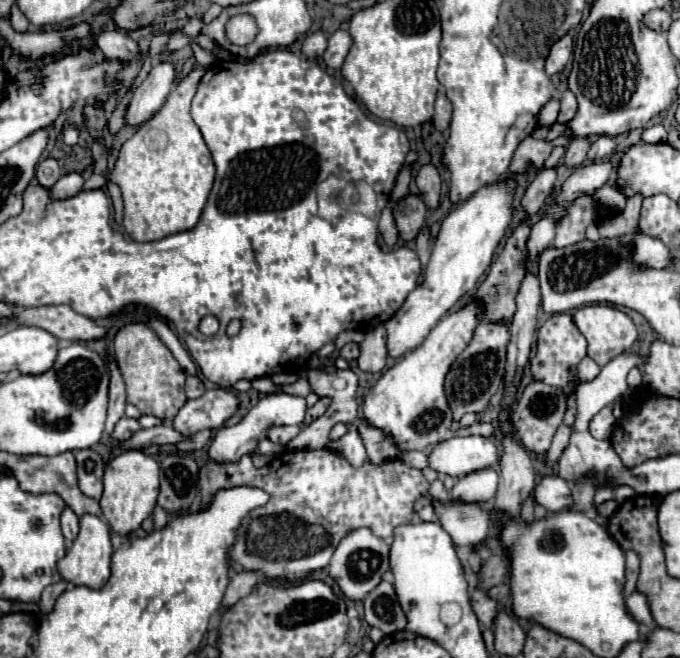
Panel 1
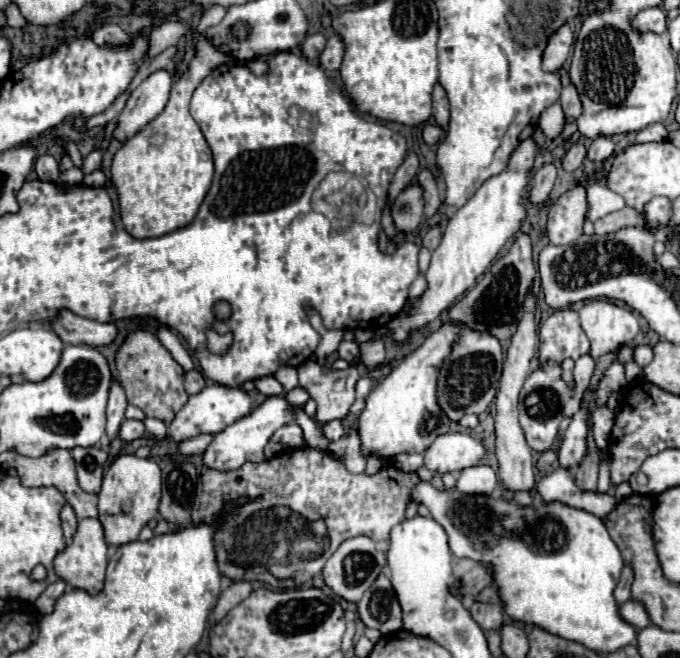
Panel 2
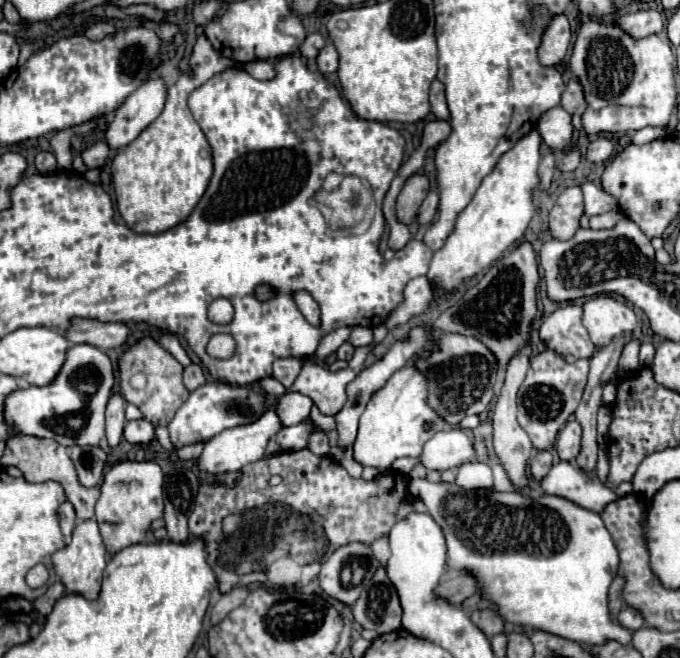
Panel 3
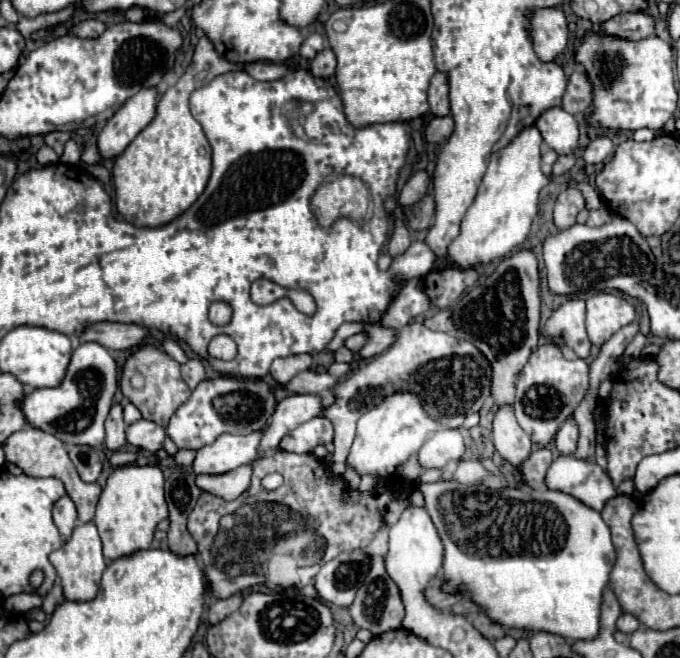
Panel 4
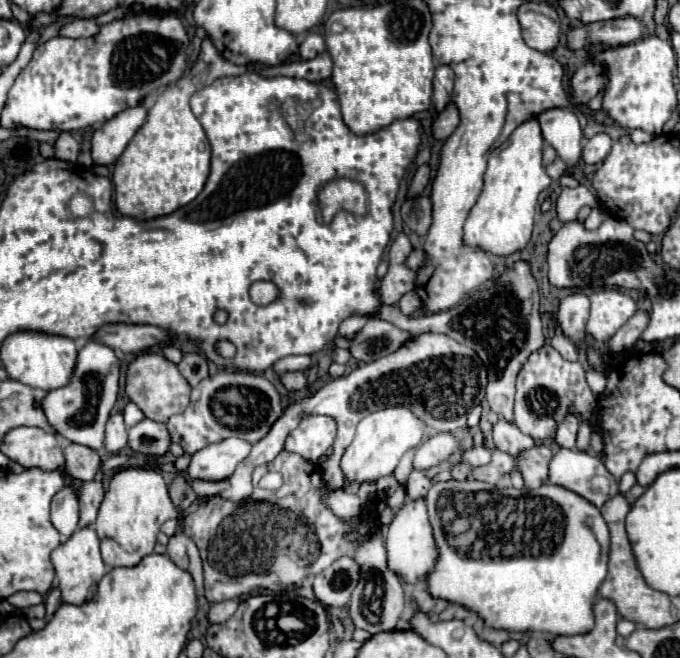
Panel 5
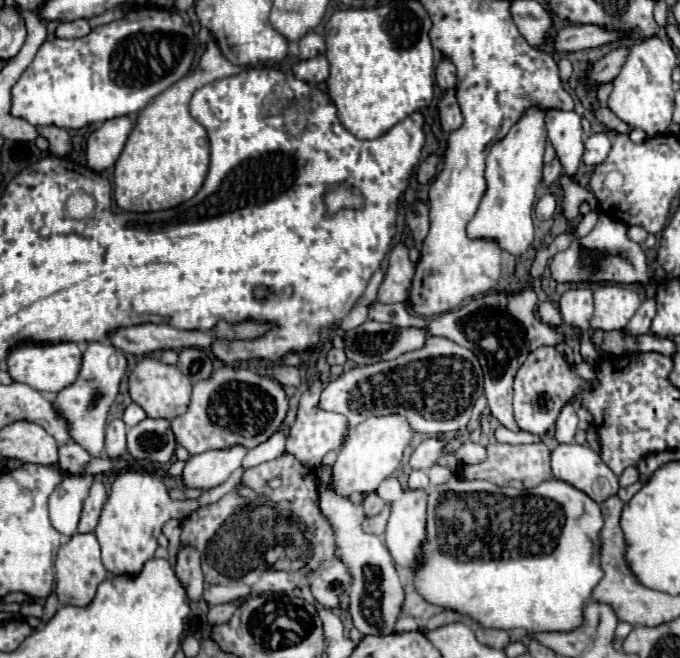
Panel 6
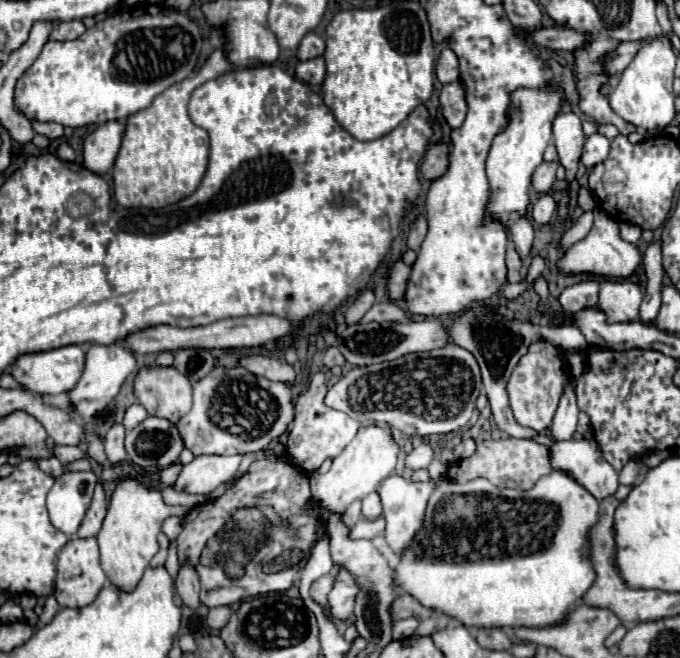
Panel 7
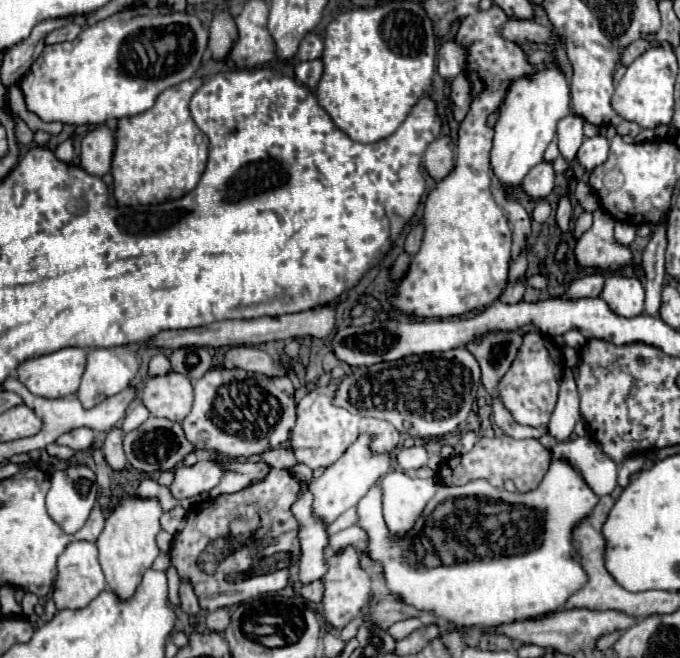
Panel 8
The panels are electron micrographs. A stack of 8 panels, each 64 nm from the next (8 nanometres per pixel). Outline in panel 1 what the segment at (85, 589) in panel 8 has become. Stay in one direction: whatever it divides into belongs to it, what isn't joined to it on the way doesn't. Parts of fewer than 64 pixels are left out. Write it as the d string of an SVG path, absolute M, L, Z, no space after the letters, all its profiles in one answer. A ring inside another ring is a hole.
M84 514L80 518L80 532L72 544L72 548L66 552L64 558L58 560L58 572L64 580L76 584L76 586L88 586L88 588L102 588L108 582L110 576L110 556L112 556L112 532L106 520L94 514Z

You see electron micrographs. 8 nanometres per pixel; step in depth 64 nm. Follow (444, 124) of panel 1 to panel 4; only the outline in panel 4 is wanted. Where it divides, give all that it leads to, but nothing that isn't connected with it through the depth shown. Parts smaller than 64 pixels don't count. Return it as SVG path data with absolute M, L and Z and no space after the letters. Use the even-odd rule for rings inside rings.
M436 72L432 82L430 82L430 90L428 90L428 102L430 102L430 110L434 116L448 116L450 114L450 104L448 104L448 82L446 76Z

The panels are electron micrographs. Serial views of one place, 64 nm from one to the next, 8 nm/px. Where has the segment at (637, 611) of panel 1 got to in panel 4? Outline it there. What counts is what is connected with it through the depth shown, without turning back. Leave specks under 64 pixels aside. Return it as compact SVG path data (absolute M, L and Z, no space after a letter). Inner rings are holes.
M628 612L620 614L620 618L618 618L618 622L616 622L616 628L618 628L620 632L626 632L626 634L632 634L638 626L640 626L640 620L638 620L636 616L628 614Z

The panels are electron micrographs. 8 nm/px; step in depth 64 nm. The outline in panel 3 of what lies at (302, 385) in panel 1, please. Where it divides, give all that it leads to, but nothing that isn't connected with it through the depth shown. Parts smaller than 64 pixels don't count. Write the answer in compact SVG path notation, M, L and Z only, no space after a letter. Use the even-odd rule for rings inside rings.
M286 392L278 400L278 416L282 420L282 426L294 426L308 418L312 408L312 400L300 392Z

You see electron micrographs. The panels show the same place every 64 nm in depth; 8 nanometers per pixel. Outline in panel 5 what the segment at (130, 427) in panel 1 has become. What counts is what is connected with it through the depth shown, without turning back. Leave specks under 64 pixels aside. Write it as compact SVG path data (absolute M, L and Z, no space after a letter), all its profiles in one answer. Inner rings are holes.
M148 418L140 420L132 428L128 428L128 446L140 454L152 456L166 454L170 446L170 434L166 430L166 424Z

